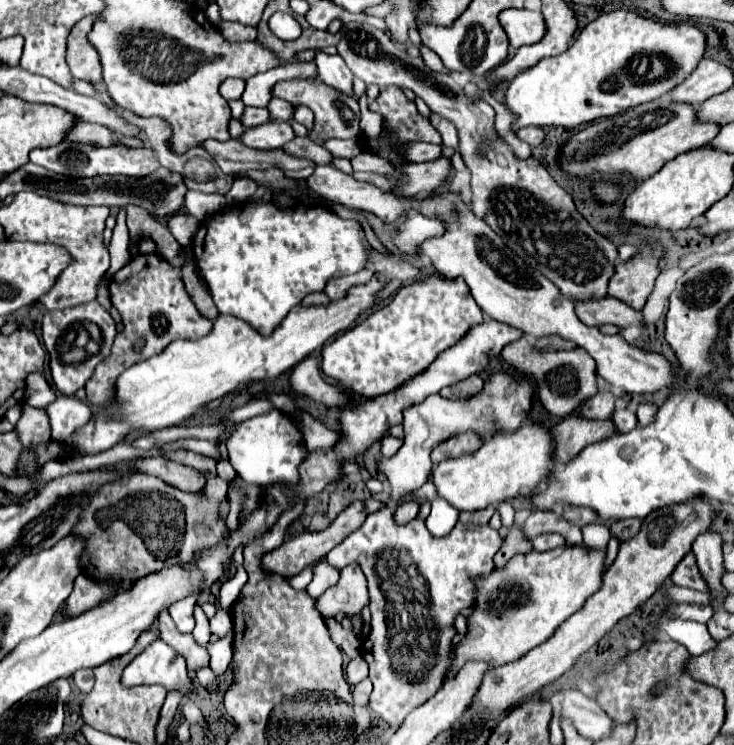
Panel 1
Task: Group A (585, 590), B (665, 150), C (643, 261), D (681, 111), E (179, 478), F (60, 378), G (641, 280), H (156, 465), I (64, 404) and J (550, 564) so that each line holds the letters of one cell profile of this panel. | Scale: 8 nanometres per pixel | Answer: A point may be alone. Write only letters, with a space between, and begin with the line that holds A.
A J
B D
C G
E H
F
I

